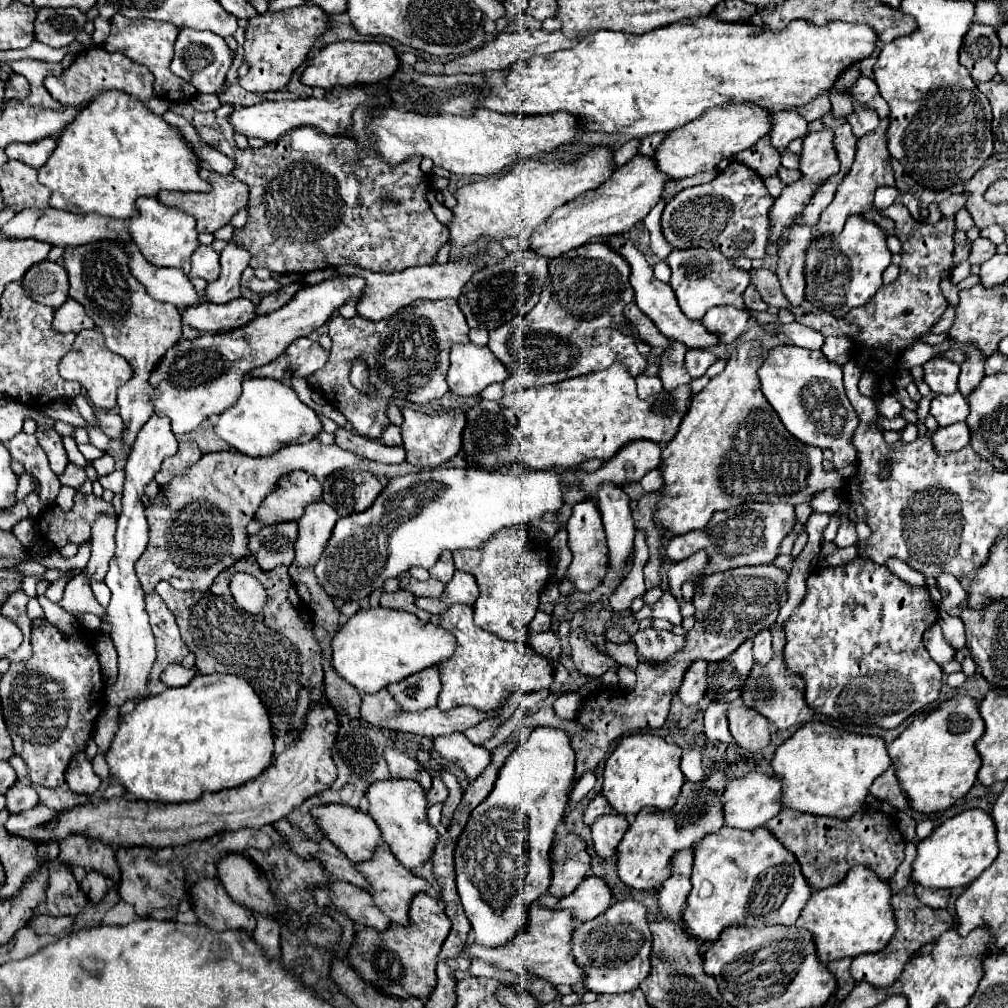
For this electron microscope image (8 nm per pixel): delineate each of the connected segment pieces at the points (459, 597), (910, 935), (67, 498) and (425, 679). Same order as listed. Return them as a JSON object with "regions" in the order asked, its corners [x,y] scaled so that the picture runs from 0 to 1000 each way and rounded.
{"regions":[[[[452,566],[450,572],[442,578],[440,590],[427,594],[427,592],[417,592],[413,594],[413,600],[429,610],[438,610],[444,602],[448,602],[450,598],[460,598],[460,600],[470,600],[470,596],[474,594],[476,584],[472,580],[470,570],[460,568],[460,566]]],[[[899,878],[893,886],[885,888],[883,894],[887,900],[887,910],[889,910],[889,926],[885,928],[883,936],[879,938],[879,941],[871,943],[871,945],[859,945],[859,947],[851,947],[845,951],[843,957],[843,965],[849,973],[859,973],[865,979],[881,979],[883,975],[887,975],[887,971],[891,971],[891,967],[895,965],[895,959],[903,953],[903,949],[921,936],[927,936],[937,924],[940,924],[946,918],[944,908],[938,902],[925,902],[917,896],[911,894],[911,890],[907,888],[907,878]]],[[[62,483],[60,485],[60,489],[58,489],[58,493],[56,493],[56,499],[60,501],[60,505],[63,505],[63,507],[67,507],[67,505],[71,505],[71,495],[73,495],[73,485],[71,483]]],[[[433,662],[417,666],[415,670],[409,670],[407,674],[401,674],[399,678],[391,678],[385,682],[387,689],[403,705],[419,705],[431,701],[437,684],[437,670]]]]}

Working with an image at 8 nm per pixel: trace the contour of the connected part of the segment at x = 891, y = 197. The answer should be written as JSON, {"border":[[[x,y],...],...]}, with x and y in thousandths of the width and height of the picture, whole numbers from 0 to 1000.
{"border":[[[871,186],[869,195],[867,195],[867,205],[871,207],[871,211],[875,211],[879,205],[883,205],[891,195],[891,188],[889,186]]]}

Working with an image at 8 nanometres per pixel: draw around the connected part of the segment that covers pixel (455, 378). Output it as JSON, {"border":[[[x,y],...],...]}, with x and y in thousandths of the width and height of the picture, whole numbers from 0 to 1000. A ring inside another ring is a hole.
{"border":[[[470,340],[450,342],[446,348],[446,366],[444,366],[444,384],[448,390],[466,394],[476,392],[478,386],[492,378],[502,378],[502,364],[490,354],[484,344]]]}

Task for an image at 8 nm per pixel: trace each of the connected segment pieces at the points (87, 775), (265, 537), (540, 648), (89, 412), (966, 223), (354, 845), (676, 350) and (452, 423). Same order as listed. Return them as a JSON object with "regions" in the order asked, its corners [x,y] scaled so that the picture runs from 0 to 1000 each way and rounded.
{"regions":[[[[77,747],[65,765],[65,777],[77,789],[91,789],[99,781],[99,773],[95,771],[91,757],[85,753],[83,747]]],[[[276,519],[260,523],[246,535],[246,545],[254,553],[258,564],[270,566],[278,561],[292,559],[292,537],[296,531],[294,519]]],[[[550,626],[526,630],[526,632],[524,632],[524,640],[526,640],[532,648],[546,652],[546,656],[548,656],[550,660],[552,660],[554,650],[558,648],[558,644],[556,644],[556,634],[554,634],[554,630],[552,630]]],[[[79,391],[75,394],[72,397],[72,400],[75,402],[81,414],[87,418],[88,422],[91,422],[91,424],[97,424],[97,419],[95,418],[95,414],[93,414],[93,407],[82,392]]],[[[958,206],[954,207],[948,212],[947,222],[950,228],[957,230],[967,224],[964,216],[962,215],[962,212],[960,209],[958,209]]],[[[319,799],[310,801],[308,809],[319,826],[349,856],[359,856],[369,850],[377,832],[377,822],[365,807],[343,799]]],[[[665,338],[663,346],[659,346],[659,350],[655,352],[653,374],[661,388],[667,388],[673,382],[685,380],[685,372],[681,372],[681,366],[679,366],[681,348],[683,348],[681,342],[677,342],[673,338]]],[[[399,404],[399,414],[401,420],[397,422],[399,426],[399,443],[403,445],[403,457],[411,463],[417,465],[431,465],[440,459],[444,459],[458,443],[458,426],[460,426],[460,410],[458,408],[448,408],[442,412],[421,412],[415,410],[407,404]]]]}

